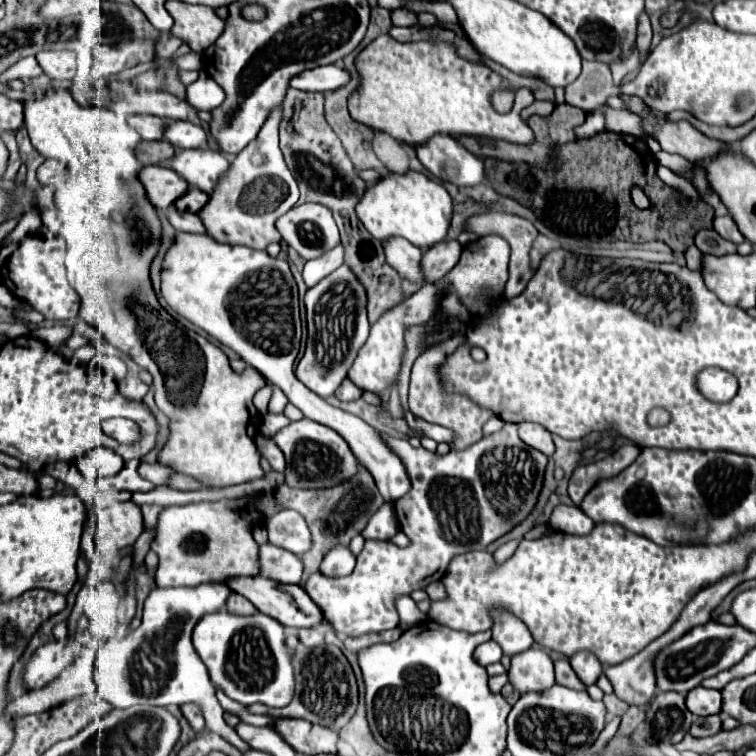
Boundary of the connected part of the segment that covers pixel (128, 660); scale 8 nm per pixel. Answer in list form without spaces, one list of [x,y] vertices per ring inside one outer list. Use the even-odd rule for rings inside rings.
[[[206,582],[206,584],[194,586],[194,588],[188,588],[188,586],[184,586],[184,588],[158,588],[156,586],[148,594],[148,600],[144,602],[142,624],[136,630],[132,630],[128,636],[124,636],[122,640],[112,640],[112,648],[110,648],[108,656],[96,662],[96,688],[98,688],[98,694],[104,700],[108,700],[114,708],[130,708],[130,706],[136,706],[136,704],[148,704],[148,706],[170,706],[170,704],[178,704],[180,706],[180,704],[186,704],[186,702],[196,702],[202,708],[202,714],[206,718],[206,728],[208,730],[220,734],[224,740],[228,740],[230,744],[234,744],[240,752],[248,752],[250,746],[236,734],[234,728],[230,728],[224,722],[224,718],[222,718],[224,710],[222,710],[222,706],[216,700],[216,688],[214,688],[214,684],[212,684],[212,680],[208,676],[208,670],[206,670],[204,662],[198,658],[198,654],[196,654],[196,650],[192,646],[192,640],[190,640],[196,622],[204,614],[214,614],[214,612],[222,610],[228,596],[230,596],[230,588],[226,584],[222,584],[222,582],[214,582],[214,584],[212,582]],[[158,638],[168,638],[168,644],[164,646],[166,656],[162,656],[162,654],[158,656],[152,650],[152,646],[156,644]],[[138,652],[146,652],[146,656],[150,660],[152,658],[156,660],[154,666],[160,666],[162,670],[158,670],[158,672],[146,672],[146,670],[140,670],[140,666],[134,666]]]

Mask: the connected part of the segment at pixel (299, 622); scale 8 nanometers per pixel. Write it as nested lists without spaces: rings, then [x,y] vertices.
[[[258,576],[258,578],[228,578],[228,586],[232,586],[232,592],[244,594],[244,598],[248,598],[256,606],[258,612],[276,618],[284,626],[310,628],[310,626],[318,626],[324,620],[320,608],[310,600],[310,596],[300,586],[272,582],[262,576]]]

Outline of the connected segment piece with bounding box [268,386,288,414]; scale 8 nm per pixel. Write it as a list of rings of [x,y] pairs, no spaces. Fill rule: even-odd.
[[[274,386],[274,394],[272,394],[272,400],[270,400],[270,406],[268,406],[268,412],[282,412],[284,406],[288,404],[288,398]]]

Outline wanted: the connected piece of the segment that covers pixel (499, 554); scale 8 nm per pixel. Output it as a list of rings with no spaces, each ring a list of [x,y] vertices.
[[[510,540],[510,542],[502,544],[502,546],[500,546],[500,548],[494,552],[494,558],[496,558],[498,562],[504,562],[506,558],[510,558],[510,556],[514,554],[514,550],[516,550],[518,542],[520,542],[520,540]]]

